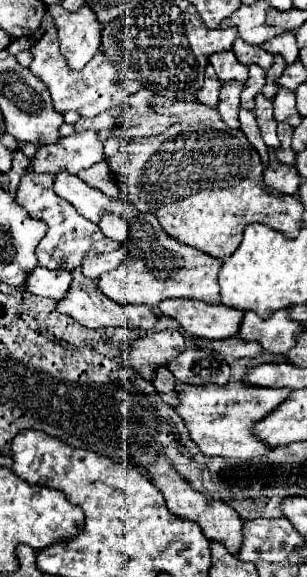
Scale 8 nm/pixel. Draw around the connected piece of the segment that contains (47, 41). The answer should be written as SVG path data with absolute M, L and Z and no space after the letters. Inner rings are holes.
M49 28L31 48L33 54L33 62L29 66L29 70L47 86L51 100L53 100L53 110L55 112L67 112L67 110L75 110L81 116L97 116L99 112L113 108L113 106L121 106L131 94L139 92L143 88L141 82L137 80L125 80L119 72L119 68L115 66L115 62L111 58L107 58L105 52L97 52L83 70L71 70L63 58L63 54L59 52L59 42L57 42L57 28Z

